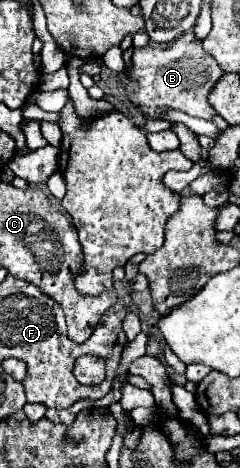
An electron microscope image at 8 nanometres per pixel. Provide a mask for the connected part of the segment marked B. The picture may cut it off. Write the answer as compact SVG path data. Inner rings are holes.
M184 33L180 35L180 39L174 39L170 45L172 47L166 49L144 47L140 51L133 52L131 65L124 70L126 77L120 81L127 97L137 108L144 111L148 119L154 119L154 113L164 107L180 109L194 117L212 119L216 111L208 105L206 97L224 71L210 55L204 53L194 33Z

